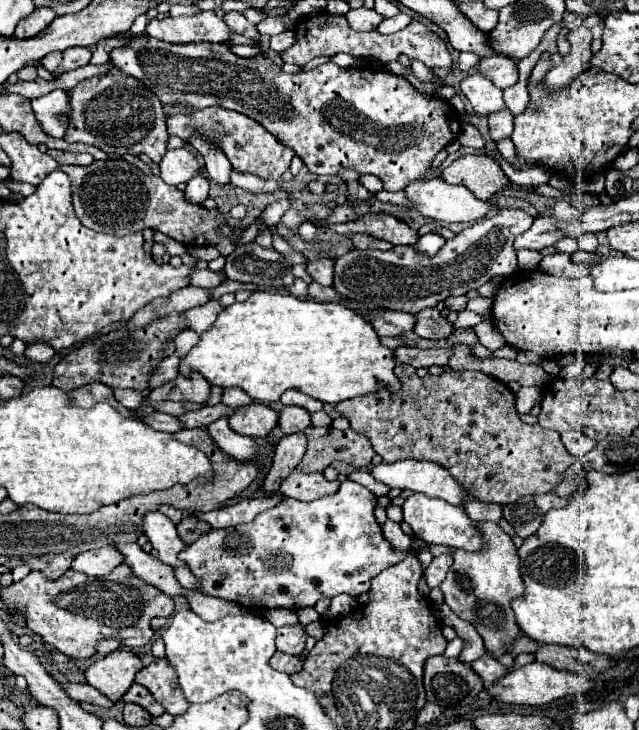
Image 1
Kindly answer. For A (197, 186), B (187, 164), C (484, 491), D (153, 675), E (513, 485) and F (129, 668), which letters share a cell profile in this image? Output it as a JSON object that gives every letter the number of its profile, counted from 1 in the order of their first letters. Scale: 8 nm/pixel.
{"A":1,"B":2,"C":3,"D":4,"E":3,"F":5}

